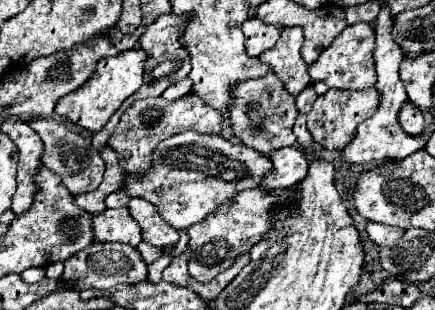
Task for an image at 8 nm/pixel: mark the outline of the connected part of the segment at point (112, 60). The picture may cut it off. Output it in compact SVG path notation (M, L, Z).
M128 49L128 51L122 51L118 57L106 57L106 59L98 61L94 75L78 91L72 91L70 95L64 95L56 103L54 111L62 117L68 117L72 123L76 123L80 127L86 127L88 131L96 133L98 129L102 129L106 125L106 121L120 107L120 103L126 97L130 97L136 89L140 89L146 59L148 59L146 51Z

